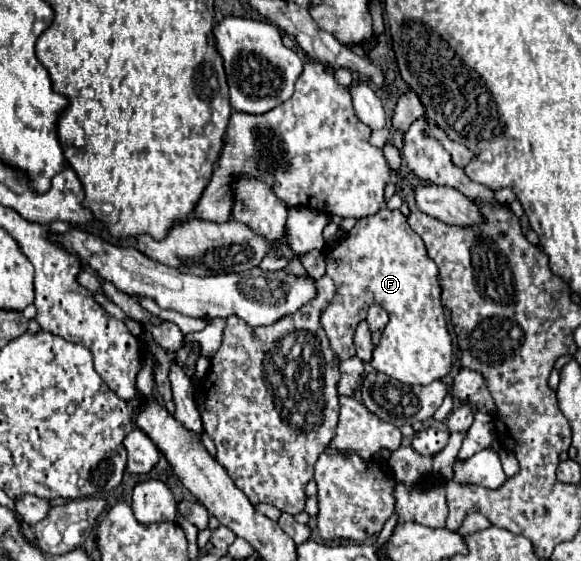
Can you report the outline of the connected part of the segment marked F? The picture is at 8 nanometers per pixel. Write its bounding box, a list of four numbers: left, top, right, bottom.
[320,209,452,385]

